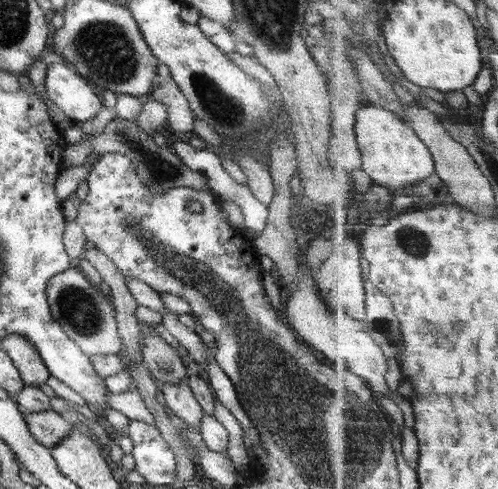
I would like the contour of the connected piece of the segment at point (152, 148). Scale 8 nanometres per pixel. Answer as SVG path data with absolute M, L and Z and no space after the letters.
M115 119L108 122L102 132L91 135L91 140L82 140L66 145L61 154L65 163L80 165L86 156L94 152L99 155L104 153L118 153L129 158L138 173L141 183L149 190L151 195L159 195L164 191L176 187L188 187L202 192L209 192L209 186L197 172L186 168L170 147L158 148L150 136L142 134L134 121Z

